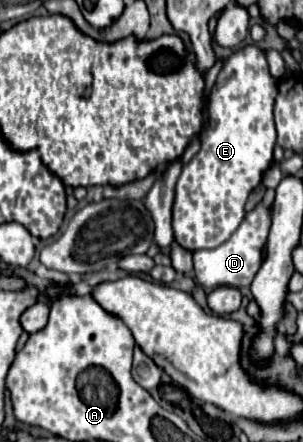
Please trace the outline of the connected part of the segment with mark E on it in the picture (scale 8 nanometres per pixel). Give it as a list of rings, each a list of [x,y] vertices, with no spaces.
[[[247,45],[233,55],[223,59],[223,67],[217,75],[217,81],[211,89],[207,119],[201,129],[201,149],[199,153],[183,165],[181,177],[175,189],[175,205],[173,205],[173,233],[181,247],[189,251],[197,249],[213,249],[219,247],[231,233],[239,227],[245,217],[245,201],[249,193],[261,183],[263,173],[273,163],[273,147],[275,147],[275,123],[273,123],[273,103],[275,103],[277,87],[267,69],[265,51],[255,45]]]

